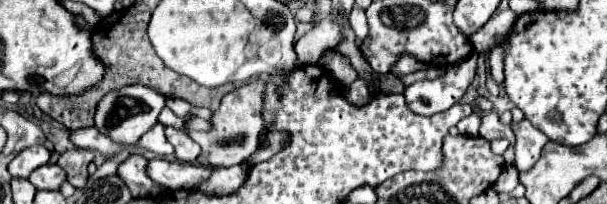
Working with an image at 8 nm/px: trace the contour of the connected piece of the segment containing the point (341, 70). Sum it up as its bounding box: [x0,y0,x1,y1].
[322,50,358,86]

